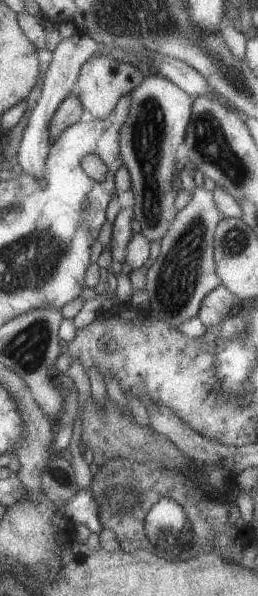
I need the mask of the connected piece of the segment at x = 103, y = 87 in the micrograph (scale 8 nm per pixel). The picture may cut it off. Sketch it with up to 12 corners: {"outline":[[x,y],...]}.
{"outline":[[109,53],[78,70],[75,95],[94,119],[111,114],[143,75]]}

